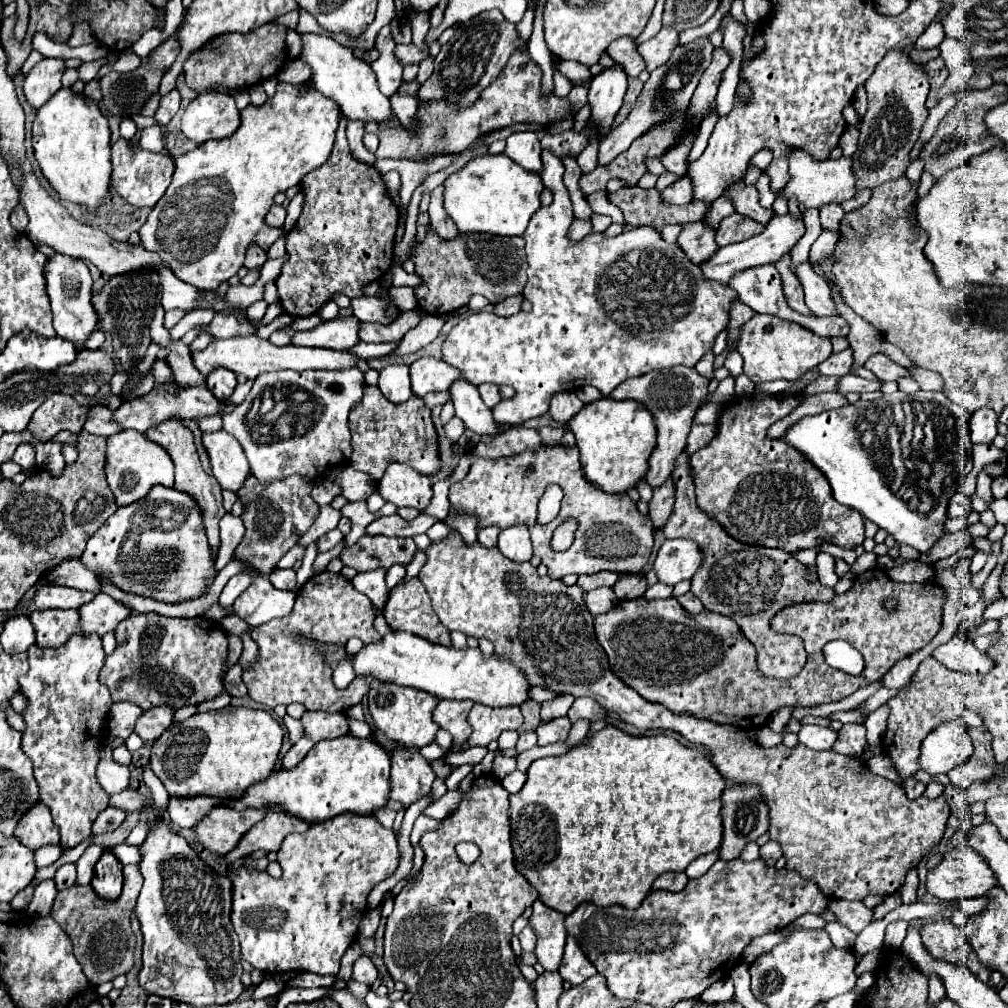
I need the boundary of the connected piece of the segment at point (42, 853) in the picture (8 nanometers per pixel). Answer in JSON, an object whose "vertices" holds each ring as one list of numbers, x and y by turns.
{"vertices":[[42,846,40,850,34,852,34,858,36,858,38,868,50,866,60,858,60,846]]}

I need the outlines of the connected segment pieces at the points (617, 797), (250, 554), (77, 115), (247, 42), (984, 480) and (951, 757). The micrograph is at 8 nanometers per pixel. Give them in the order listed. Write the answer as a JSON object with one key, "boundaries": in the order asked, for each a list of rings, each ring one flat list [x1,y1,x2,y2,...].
{"boundaries":[[[606,726,604,730,596,732,590,742,580,744,566,752,564,756,556,758,540,758,532,762,528,768,528,780,524,788,518,794,510,796,510,820,512,820,512,848,514,848,514,860,516,870,538,890,540,900,562,914,574,912,580,904,592,902,596,906,624,906,624,908,638,908,642,900,650,894,652,882,664,874,664,872,684,872,686,866,696,860,698,856,710,854,720,848,722,842,722,790,726,788,726,780,722,774,718,774,716,766,712,764,710,756,706,752,700,752,696,748,688,748,674,740,672,736,630,736,614,726]],[[254,474,244,482,242,490,238,490,238,498,244,504,244,512,240,514,246,534,242,542,238,544,234,558,248,562,252,568,270,574,278,560,298,542,298,538,314,524,320,506,312,500,310,492,314,488,314,482,306,482,304,478,284,478,278,482,272,482,270,486,262,486]],[[60,88,42,108,36,112,32,124,34,158,40,164,44,178,64,200,96,208,108,196,110,186,110,128,108,118,100,112,96,102,82,94,74,94,72,88]],[[266,24,258,30,252,30,250,34,228,33,217,37,205,48,196,50,190,58,186,58,186,84,196,92,210,90,210,86,214,84,224,84,232,90,246,90,254,84,262,84,264,80,276,76,288,60,286,32,286,26]],[[980,472,980,476,977,476,976,481,976,492,978,492,978,496,988,498,990,496,990,484,992,484,992,478,986,472]],[[962,718,936,726,922,742,920,768,928,774,950,772,972,754,972,740]]]}

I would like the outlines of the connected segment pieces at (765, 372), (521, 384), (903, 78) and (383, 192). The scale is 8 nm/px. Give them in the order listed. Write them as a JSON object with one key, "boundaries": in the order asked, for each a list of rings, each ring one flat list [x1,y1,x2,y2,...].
{"boundaries":[[[754,314,754,318,742,326,738,352,744,358,744,374,754,384,762,384,770,380,798,380,832,354,832,344,830,338,816,336,796,322,786,322,768,314]],[[542,150,542,172,540,172,540,176,544,180,544,186,550,188,550,192,554,196,554,202,550,206,546,206,546,208,540,208,534,214,534,218,530,220,528,230,524,232,526,260,528,260,526,270,528,282,523,290,523,296,532,303,532,310,530,312,518,312,518,314,508,316,508,318,500,318,494,312,472,312,472,314,468,314,466,318,462,318,452,328,452,332,448,334,448,338,442,344,442,360,448,362,450,366,458,368,460,370,460,378,464,378,466,382,470,382,474,386,480,386,484,382,494,382,498,386,508,384,508,386,512,386,516,390,516,396,505,401,500,401,492,409,494,419,497,422,502,422,502,424,522,424,522,422,526,422,530,418,538,418,538,416,546,414,550,398,556,392,562,392,562,390,576,390,576,388,582,388,586,384,592,384,604,396,608,396,626,378,642,376,642,374,646,374,650,370,662,370,662,368,672,368,672,366,694,368,702,360,702,356,712,350,716,336,728,326,730,306,732,306,734,300,738,300,736,292,730,286,720,284,720,282,706,282,706,278,702,278,702,268,696,266,696,264,692,264,678,244,664,242,662,236,658,234,658,230,654,230,652,226,638,226,638,228,632,228,632,230,624,230,622,234,612,236,612,238,606,238,604,232,592,232,592,234,586,234,582,240,570,240,568,238,568,226,572,222,572,202,570,202,568,190,566,190,566,186,562,182,562,174,564,174,562,160,554,152]],[[888,50,874,74,866,80,868,112,860,124,858,150,852,156,858,190,874,188,906,174,906,168,910,166,910,152,918,140,922,124,928,118,928,110,924,106,928,88,930,84,924,64,914,62,902,50]],[[340,118,338,134,334,140,334,150,330,158,318,166,318,170,306,174,302,178,302,192,304,192,304,208,296,222,296,226,286,236,286,262,282,264,282,272,276,280,280,292,280,304,284,312,294,318,310,316,320,310,336,292,346,294,348,298,362,296,362,286,378,280,384,276,386,268,394,262,394,236,398,228,398,206,388,196,386,184,374,166,358,162,352,158,348,142,346,142,346,118]]]}

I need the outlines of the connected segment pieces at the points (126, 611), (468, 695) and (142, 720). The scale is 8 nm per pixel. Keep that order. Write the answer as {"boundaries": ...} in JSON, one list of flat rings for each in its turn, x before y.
{"boundaries":[[[96,594,96,598,80,608,82,632,104,636,114,630,122,620,126,620,134,610,130,606,110,598,108,594]],[[390,632,378,644,364,646,354,656,354,670,356,674,372,674,386,676,380,680,396,682,400,686,412,686,434,694,438,698,452,698,452,700,474,700,486,706,520,706,528,702,528,678,526,674,514,666,510,660,500,658,496,652,486,658,480,648,454,648,432,644,414,636,410,632]],[[156,706,146,710,136,722,136,734,144,742,154,742,162,736,162,732,174,722,174,710,170,706]]]}

